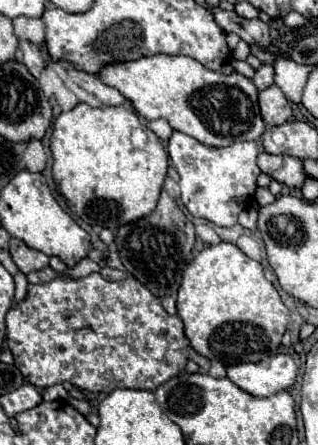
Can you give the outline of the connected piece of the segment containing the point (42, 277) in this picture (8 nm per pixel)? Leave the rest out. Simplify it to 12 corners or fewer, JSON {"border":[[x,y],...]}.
{"border":[[51,267],[29,273],[29,283],[49,283],[57,277]]}

